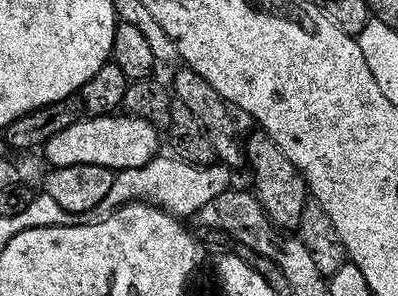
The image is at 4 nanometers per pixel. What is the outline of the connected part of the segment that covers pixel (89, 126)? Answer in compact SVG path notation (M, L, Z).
M126 113L102 115L96 119L85 119L81 123L65 128L57 137L47 142L45 154L52 168L73 165L101 165L105 169L122 173L134 173L142 167L154 164L159 151L159 131L156 124L144 119L134 119Z

